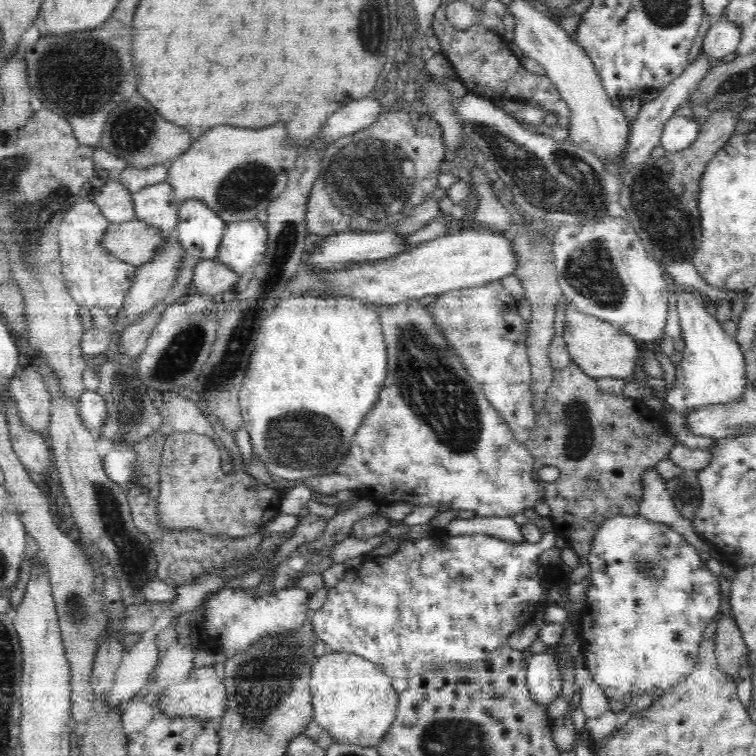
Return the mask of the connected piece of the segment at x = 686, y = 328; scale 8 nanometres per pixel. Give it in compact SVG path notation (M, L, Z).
M693 287L678 290L676 308L685 348L681 361L675 365L675 382L666 388L662 402L670 411L687 416L707 405L738 400L746 388L746 365L744 353L736 339L726 334L716 317L706 311L706 302Z

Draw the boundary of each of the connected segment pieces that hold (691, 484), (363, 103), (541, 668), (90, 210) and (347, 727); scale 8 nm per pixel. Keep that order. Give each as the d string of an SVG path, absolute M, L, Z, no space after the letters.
M684 472L680 478L672 478L666 484L678 512L691 520L703 497L697 472Z
M373 95L348 102L334 112L328 122L319 130L336 142L338 138L350 136L359 129L370 126L384 112L382 105Z
M543 651L527 659L527 684L534 701L552 704L561 695L563 680L555 658Z
M80 200L66 211L58 229L63 279L74 302L88 310L94 306L119 309L138 276L138 265L114 258L101 246L109 224L110 220L101 212L101 206Z
M332 652L322 655L311 670L310 692L313 693L313 720L327 730L338 743L375 747L386 736L397 713L399 694L392 687L392 677L364 656L350 652Z

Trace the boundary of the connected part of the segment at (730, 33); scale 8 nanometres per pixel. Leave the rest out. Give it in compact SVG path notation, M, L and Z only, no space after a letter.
M725 17L711 23L710 29L702 40L704 55L716 64L718 59L722 59L737 50L741 39L741 30L739 26L732 24Z

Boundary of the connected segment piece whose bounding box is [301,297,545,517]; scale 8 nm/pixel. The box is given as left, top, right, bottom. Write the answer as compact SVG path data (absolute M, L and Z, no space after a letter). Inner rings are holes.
M420 297L410 298L410 300L396 301L394 304L380 304L381 329L383 330L384 342L388 348L388 378L386 384L380 392L380 404L366 414L364 424L360 423L359 428L352 437L350 448L342 458L336 472L330 474L320 474L306 478L301 483L312 489L314 492L321 492L325 495L335 495L340 490L353 490L355 498L370 498L377 504L381 503L408 503L413 507L424 506L447 506L446 510L473 510L478 517L488 516L512 516L524 512L525 508L534 508L537 502L544 500L545 487L543 482L534 474L534 457L526 445L520 445L517 438L514 438L513 430L506 424L505 418L498 410L490 405L489 398L482 392L480 384L472 380L470 372L466 374L466 365L461 360L460 355L454 351L450 341L446 339L440 325L436 323L430 307L418 303Z

